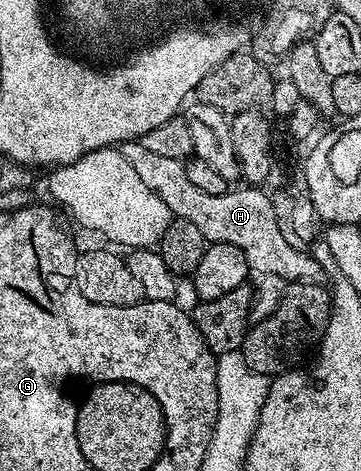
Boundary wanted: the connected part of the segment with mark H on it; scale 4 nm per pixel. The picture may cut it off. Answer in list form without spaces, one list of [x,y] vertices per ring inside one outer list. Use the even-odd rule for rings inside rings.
[[[129,140],[122,143],[119,150],[125,160],[135,169],[139,179],[160,197],[165,210],[170,211],[174,219],[191,221],[191,225],[196,225],[199,228],[199,233],[203,233],[206,244],[226,243],[227,245],[235,245],[235,249],[239,249],[243,253],[250,272],[256,273],[258,276],[274,275],[275,277],[283,277],[286,281],[296,281],[298,283],[311,283],[322,278],[321,266],[313,260],[312,254],[309,251],[291,249],[291,245],[284,239],[283,233],[279,233],[279,221],[275,221],[272,198],[268,194],[264,195],[260,186],[241,185],[238,191],[226,189],[226,191],[218,195],[203,193],[203,189],[197,188],[188,180],[185,163],[182,160],[160,156],[159,153],[144,148],[140,140]]]

